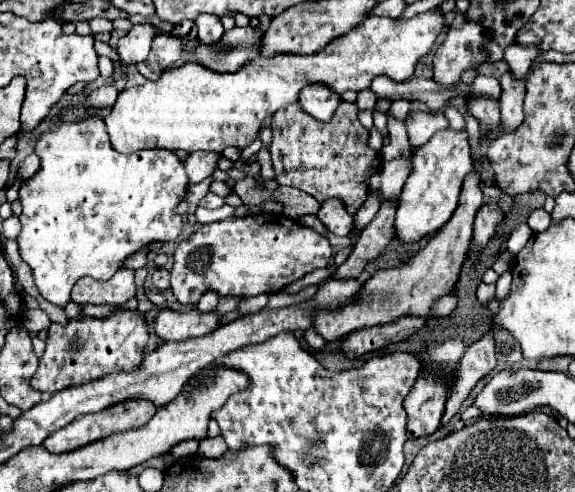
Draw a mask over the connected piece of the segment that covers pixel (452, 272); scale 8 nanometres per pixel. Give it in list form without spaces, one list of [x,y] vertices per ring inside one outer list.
[[[474,170],[470,176],[466,176],[464,180],[464,186],[462,186],[462,194],[460,194],[460,202],[458,202],[458,208],[454,210],[452,218],[438,230],[438,234],[416,254],[416,258],[412,258],[406,266],[402,268],[390,268],[390,270],[378,270],[372,278],[368,278],[364,284],[362,284],[362,290],[360,294],[352,300],[352,302],[346,302],[344,306],[338,306],[336,310],[312,310],[314,316],[312,316],[312,322],[314,322],[314,330],[324,336],[326,340],[336,340],[340,336],[346,336],[354,330],[360,330],[360,328],[368,328],[368,326],[378,326],[378,324],[388,324],[400,316],[406,316],[406,314],[414,314],[414,316],[424,316],[424,318],[430,318],[430,306],[432,302],[438,298],[438,296],[444,296],[444,294],[450,294],[454,290],[454,284],[458,280],[458,274],[460,274],[460,266],[464,262],[464,256],[468,252],[468,246],[472,242],[472,230],[474,230],[474,218],[476,218],[476,212],[478,208],[482,206],[482,190],[480,190],[480,174]]]

